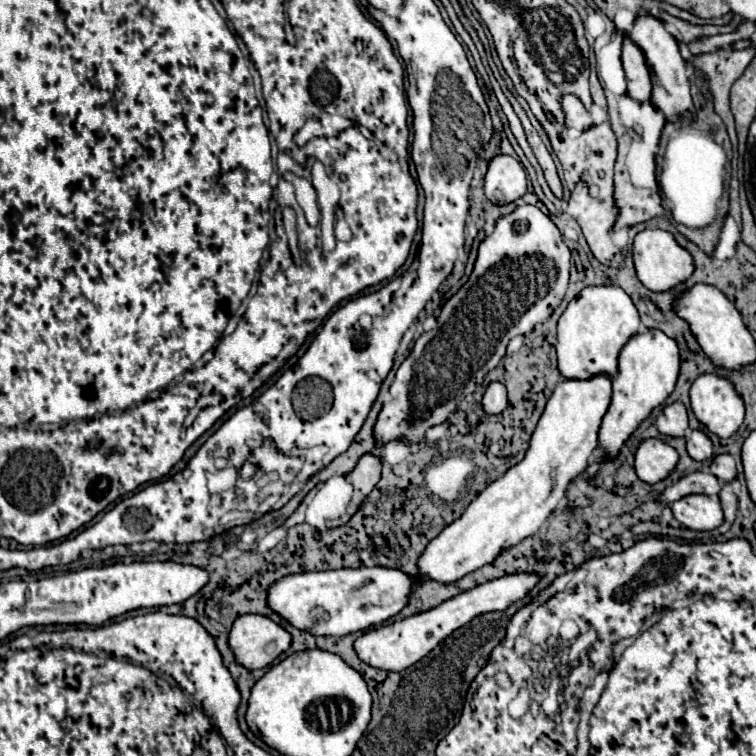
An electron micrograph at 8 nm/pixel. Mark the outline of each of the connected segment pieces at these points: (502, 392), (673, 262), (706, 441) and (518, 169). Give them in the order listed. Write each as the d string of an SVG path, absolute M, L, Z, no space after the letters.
M490 382L490 386L486 388L486 394L482 398L482 406L488 414L500 414L506 406L508 406L508 398L506 398L506 388L500 382Z
M646 228L646 230L636 234L634 244L632 244L632 256L634 256L634 268L638 274L638 280L648 290L654 290L654 292L670 290L672 286L684 282L694 272L692 256L676 244L676 240L670 232L664 232L658 228L652 228L652 230Z
M694 430L688 434L688 454L698 462L712 458L712 442L702 430Z
M504 154L492 158L488 166L484 190L486 190L486 198L498 206L522 198L526 194L526 172L522 164Z

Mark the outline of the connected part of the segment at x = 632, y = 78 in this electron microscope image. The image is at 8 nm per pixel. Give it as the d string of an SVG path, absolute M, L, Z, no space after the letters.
M626 38L622 44L622 66L626 72L626 94L636 100L636 102L648 102L650 100L650 72L646 68L646 60L642 50L630 40Z

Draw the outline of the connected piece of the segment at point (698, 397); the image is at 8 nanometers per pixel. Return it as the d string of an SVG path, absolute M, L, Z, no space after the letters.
M702 374L690 388L690 406L700 424L718 438L730 438L744 420L744 402L734 386L716 374Z

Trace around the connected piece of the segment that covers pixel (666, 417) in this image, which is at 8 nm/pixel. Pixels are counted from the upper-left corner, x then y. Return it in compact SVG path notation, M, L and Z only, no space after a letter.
M674 402L670 406L666 406L658 418L656 418L656 428L660 434L664 436L684 436L688 430L688 414L682 402Z

